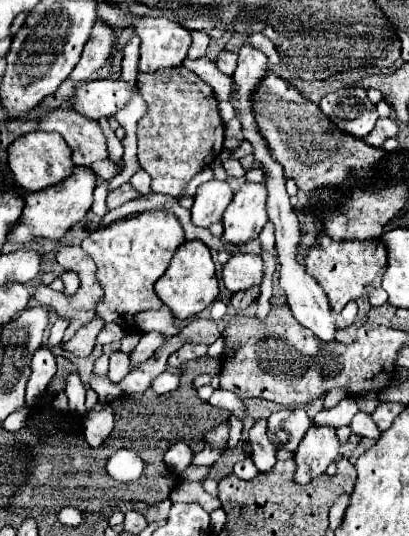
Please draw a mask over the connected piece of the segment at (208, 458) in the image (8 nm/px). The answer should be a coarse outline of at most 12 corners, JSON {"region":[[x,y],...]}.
{"region":[[205,446],[193,464],[213,466],[225,448]]}

